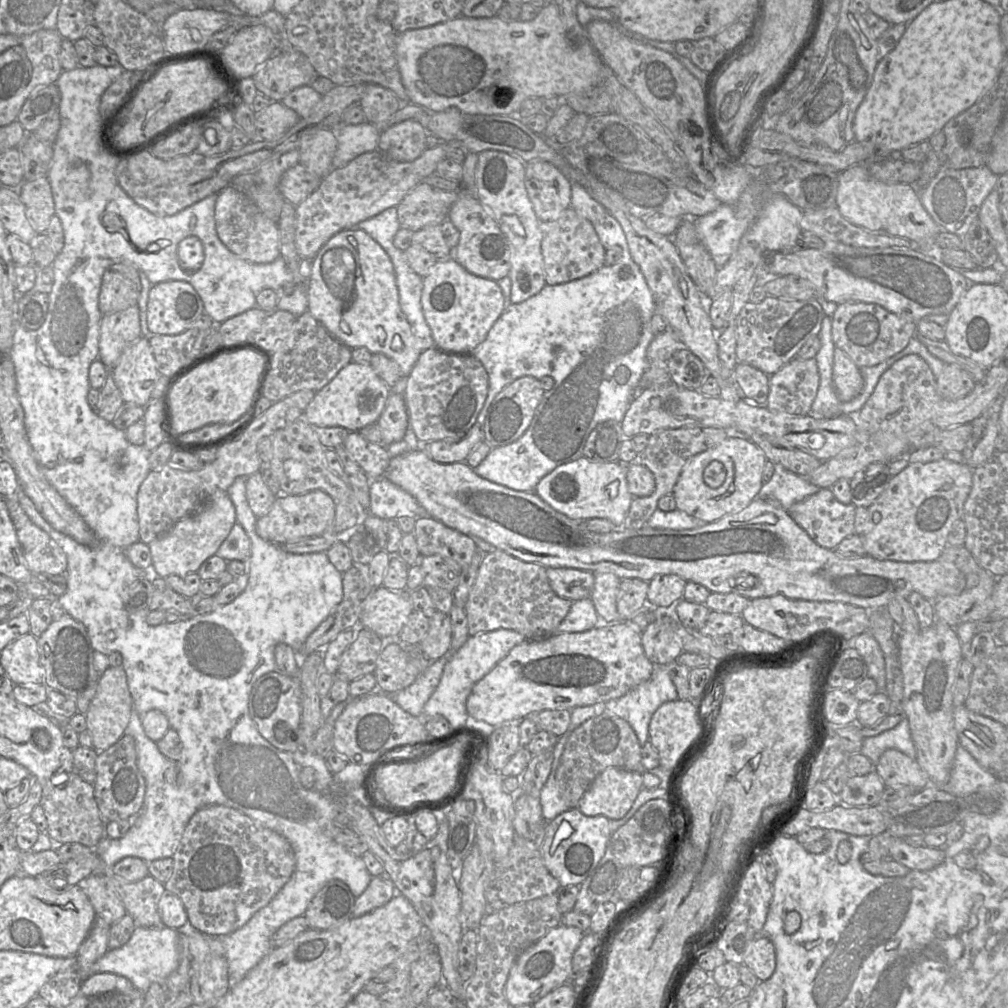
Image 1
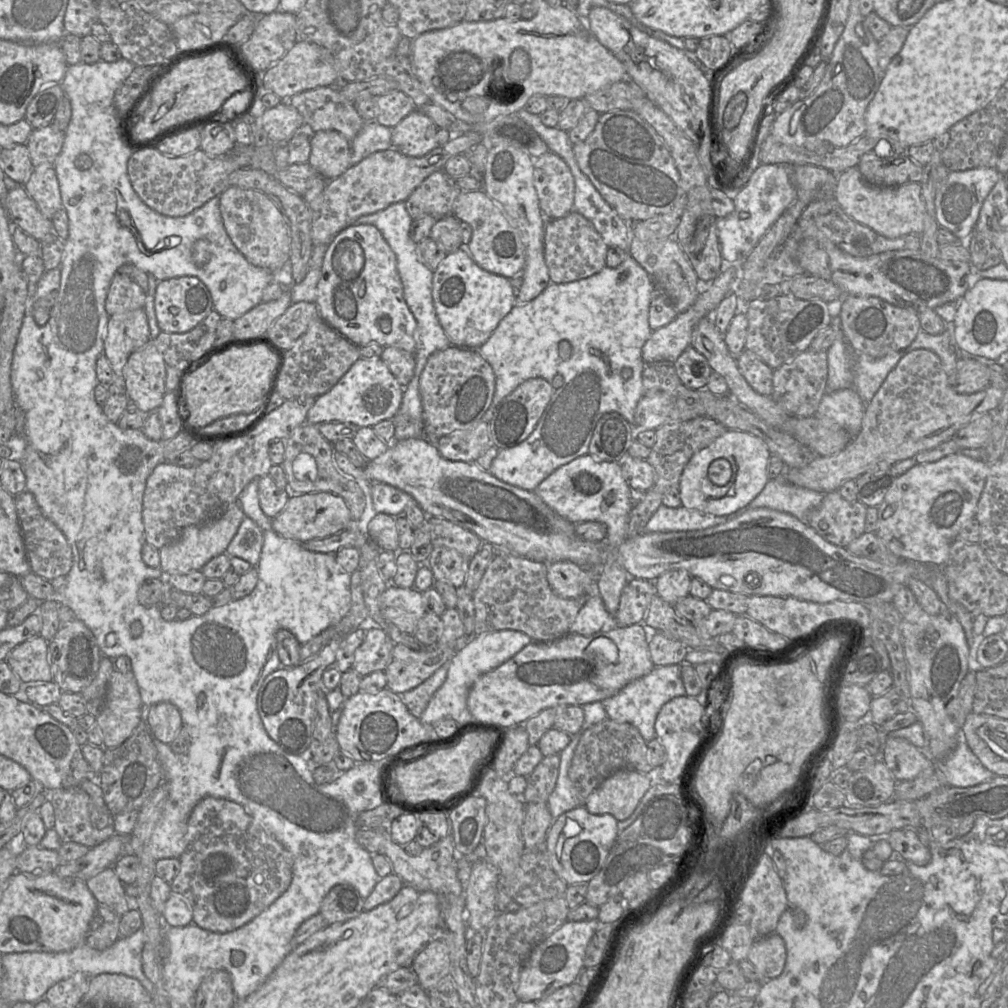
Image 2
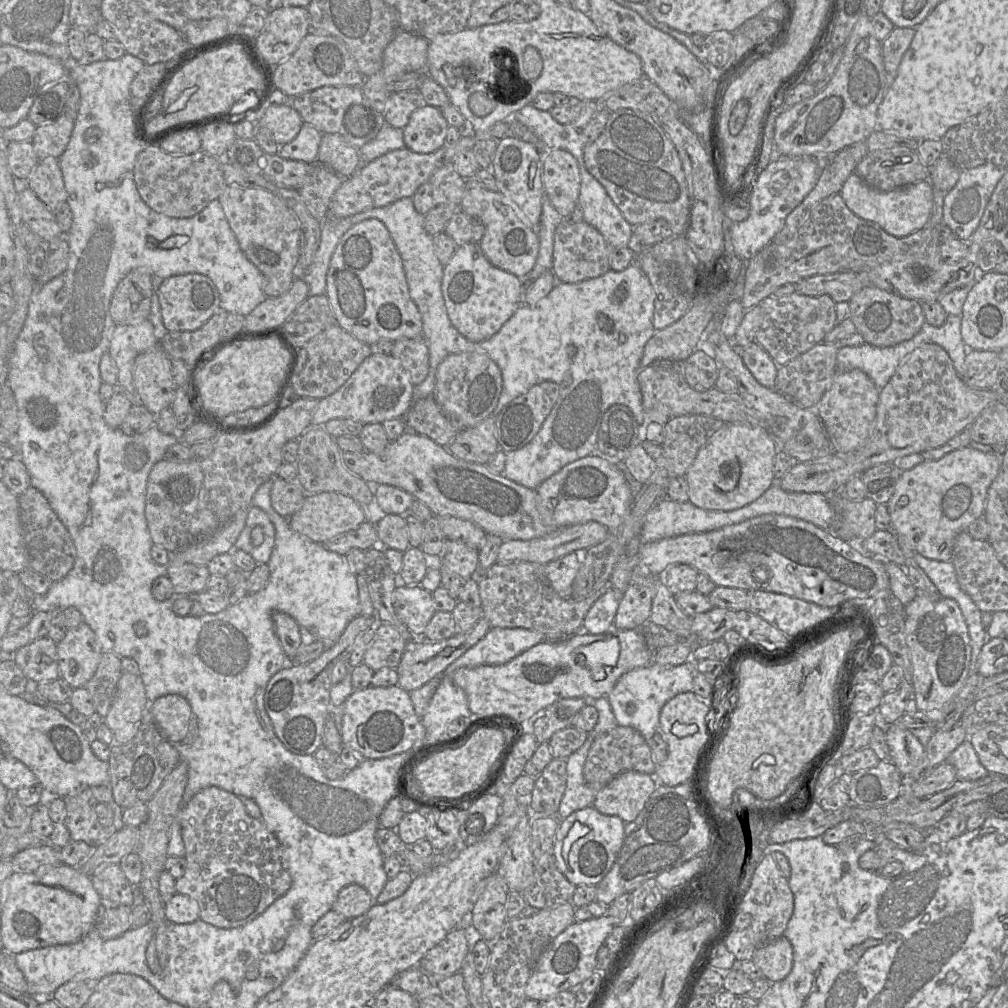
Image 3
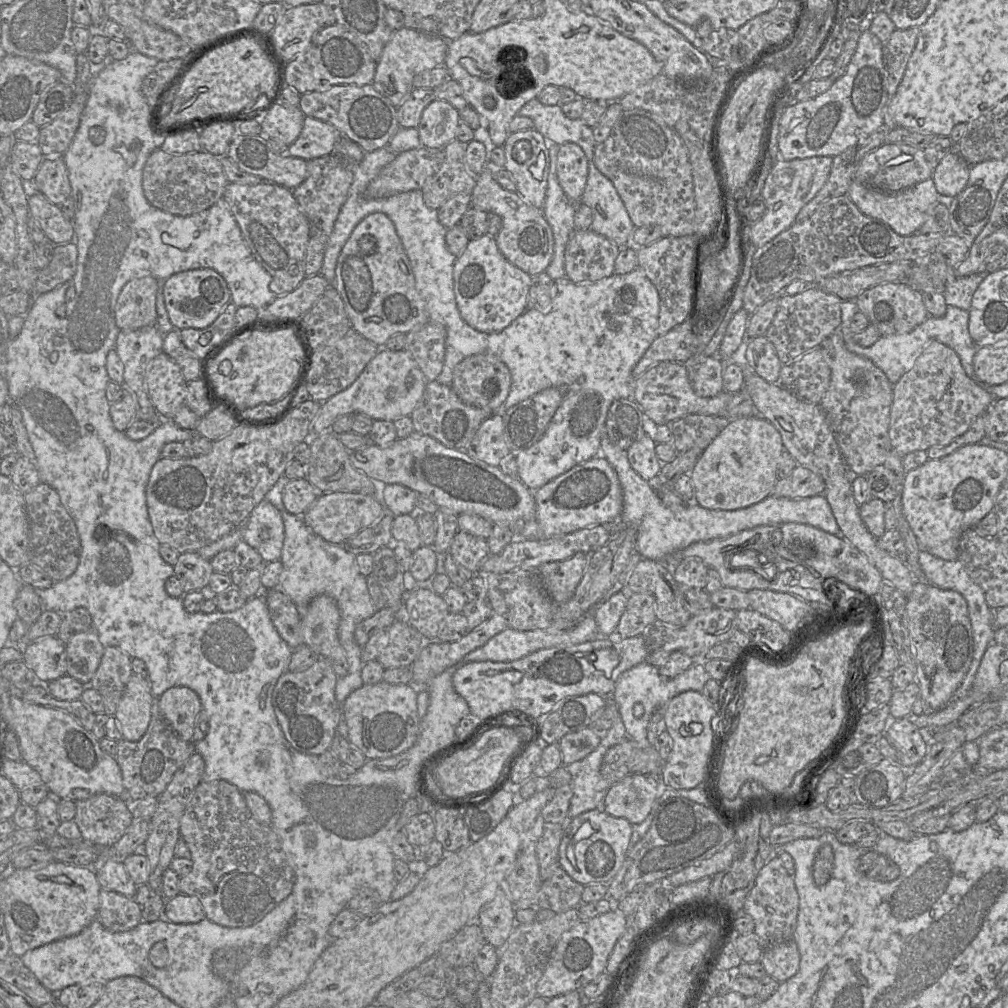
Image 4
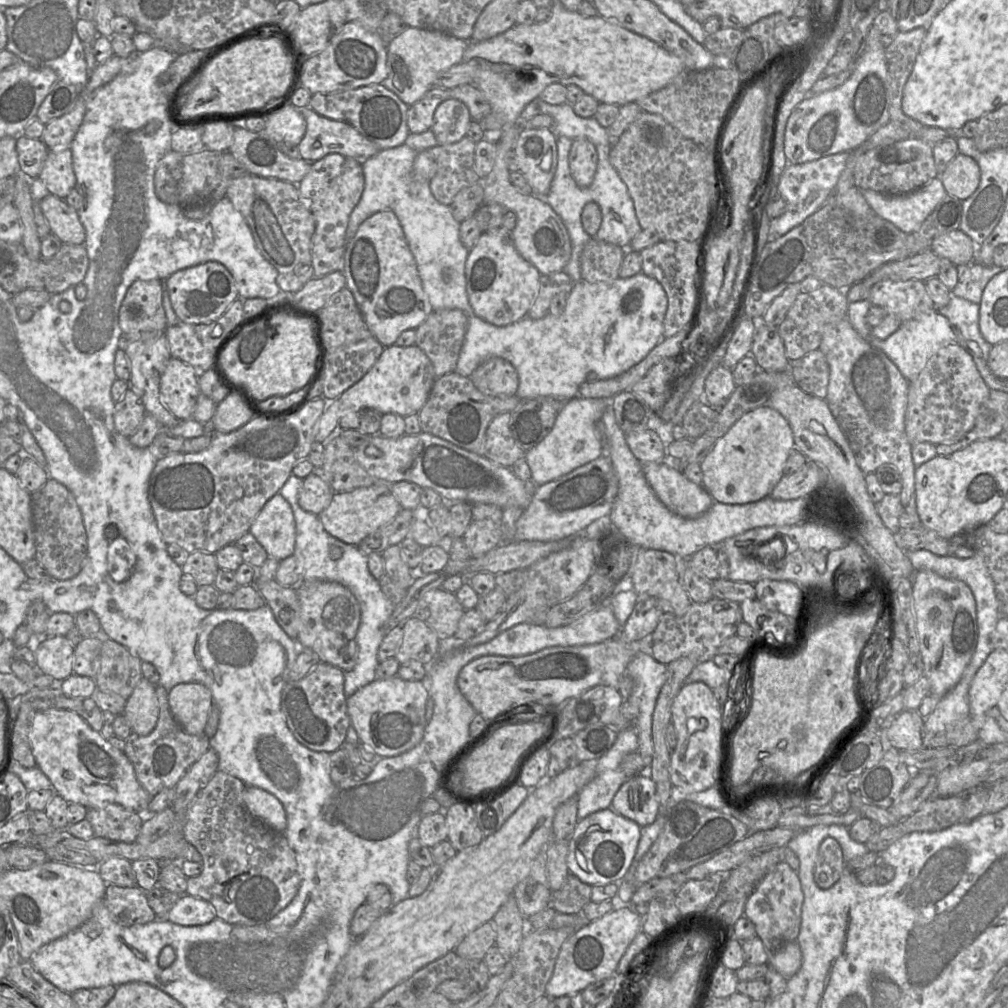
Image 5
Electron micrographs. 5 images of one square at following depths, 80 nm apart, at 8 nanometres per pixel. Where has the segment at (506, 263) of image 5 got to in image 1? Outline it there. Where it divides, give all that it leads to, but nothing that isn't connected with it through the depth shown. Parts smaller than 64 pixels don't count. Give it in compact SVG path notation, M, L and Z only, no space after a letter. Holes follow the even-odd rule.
M452 257L439 260L423 277L421 303L436 347L451 353L471 353L506 307L497 281L468 272Z

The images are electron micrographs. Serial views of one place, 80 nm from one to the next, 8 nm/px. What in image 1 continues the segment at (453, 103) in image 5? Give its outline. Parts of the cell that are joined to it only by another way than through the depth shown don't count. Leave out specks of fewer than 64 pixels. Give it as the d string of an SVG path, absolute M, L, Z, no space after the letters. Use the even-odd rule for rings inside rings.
M408 119L381 132L378 150L395 161L414 161L427 149L428 134L420 121Z

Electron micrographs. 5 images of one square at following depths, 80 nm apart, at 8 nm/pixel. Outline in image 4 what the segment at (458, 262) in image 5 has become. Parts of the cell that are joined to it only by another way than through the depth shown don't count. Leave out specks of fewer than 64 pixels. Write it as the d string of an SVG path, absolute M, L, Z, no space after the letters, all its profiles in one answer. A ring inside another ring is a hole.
M388 147L381 148L365 153L362 160L357 164L350 164L353 165L353 182L350 187L350 193L336 219L334 229L330 235L324 253L323 264L319 274L324 276L331 285L335 276L337 259L354 228L364 218L373 213L380 212L386 214L393 222L408 256L415 278L416 289L425 305L430 321L439 323L446 329L447 336L444 365L436 381L444 385L451 385L453 380L453 366L462 358L460 356L457 357L458 349L461 346L461 342L465 344L465 340L457 331L453 330L451 323L455 326L459 324L461 327L465 325L467 328L471 328L471 326L461 317L456 303L453 267L457 257L448 250L446 245L445 237L448 229L440 223L437 210L429 208L425 204L421 189L401 192L379 199L366 199L363 197L367 185L385 166L396 158L397 154L398 153Z

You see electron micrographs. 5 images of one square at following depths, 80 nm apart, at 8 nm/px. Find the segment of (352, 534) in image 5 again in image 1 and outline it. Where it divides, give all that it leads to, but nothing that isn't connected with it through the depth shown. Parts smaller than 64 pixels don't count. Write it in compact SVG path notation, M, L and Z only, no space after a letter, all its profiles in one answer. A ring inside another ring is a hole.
M323 490L298 495L277 496L270 511L257 518L256 533L264 540L278 545L296 539L326 534L335 516L335 503Z

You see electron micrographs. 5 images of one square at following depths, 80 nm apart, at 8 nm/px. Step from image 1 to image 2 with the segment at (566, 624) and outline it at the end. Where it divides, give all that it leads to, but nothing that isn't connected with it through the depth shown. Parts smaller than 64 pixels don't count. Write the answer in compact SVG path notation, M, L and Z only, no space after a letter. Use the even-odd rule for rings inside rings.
M594 587L589 592L589 597L571 625L569 633L580 635L595 634L606 627L612 618L613 616L607 611Z

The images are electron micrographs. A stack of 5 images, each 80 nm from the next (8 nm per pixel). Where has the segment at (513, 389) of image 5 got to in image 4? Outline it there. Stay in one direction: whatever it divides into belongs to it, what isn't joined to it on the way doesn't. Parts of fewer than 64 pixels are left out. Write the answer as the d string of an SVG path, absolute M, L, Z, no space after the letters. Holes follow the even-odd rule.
M474 354L466 357L454 369L450 385L465 403L494 414L507 399L511 387L511 374L506 364L493 354Z

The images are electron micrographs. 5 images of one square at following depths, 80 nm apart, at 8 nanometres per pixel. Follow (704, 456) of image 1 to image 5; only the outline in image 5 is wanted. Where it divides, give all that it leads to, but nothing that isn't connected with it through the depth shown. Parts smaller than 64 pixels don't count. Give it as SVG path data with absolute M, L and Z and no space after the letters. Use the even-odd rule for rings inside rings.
M764 405L745 413L721 437L700 462L702 486L714 502L747 504L767 496L784 476L790 452L795 449L789 422L777 410Z

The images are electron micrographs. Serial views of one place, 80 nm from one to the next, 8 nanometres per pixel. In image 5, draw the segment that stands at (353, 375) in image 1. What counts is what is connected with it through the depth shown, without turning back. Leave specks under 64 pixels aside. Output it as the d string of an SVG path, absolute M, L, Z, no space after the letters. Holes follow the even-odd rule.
M392 345L383 349L371 369L327 407L313 427L313 442L323 443L339 428L340 419L349 412L374 409L382 414L395 413L403 417L418 414L428 399L436 380L434 367L418 346Z

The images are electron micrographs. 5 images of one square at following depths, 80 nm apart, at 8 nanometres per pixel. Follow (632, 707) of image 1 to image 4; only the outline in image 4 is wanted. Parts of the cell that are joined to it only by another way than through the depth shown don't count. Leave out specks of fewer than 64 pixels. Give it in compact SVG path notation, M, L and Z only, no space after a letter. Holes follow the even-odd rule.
M700 659L674 678L661 676L659 667L653 666L647 661L622 673L615 685L612 697L617 704L622 722L625 726L626 738L632 738L641 748L650 747L651 744L647 739L647 730L651 716L658 708L666 707L670 700L682 692L689 690L701 692L705 683L711 679L704 667L704 663L707 660L712 659ZM635 703L642 704L643 706L644 712L640 717L635 717L633 714L632 707Z

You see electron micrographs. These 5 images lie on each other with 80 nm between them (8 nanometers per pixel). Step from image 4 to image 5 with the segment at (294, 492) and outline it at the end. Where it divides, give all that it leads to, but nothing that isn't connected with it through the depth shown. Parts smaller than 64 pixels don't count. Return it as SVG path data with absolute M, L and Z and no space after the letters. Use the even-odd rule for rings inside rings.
M312 473L303 479L298 504L303 510L319 515L330 505L334 494L327 482Z

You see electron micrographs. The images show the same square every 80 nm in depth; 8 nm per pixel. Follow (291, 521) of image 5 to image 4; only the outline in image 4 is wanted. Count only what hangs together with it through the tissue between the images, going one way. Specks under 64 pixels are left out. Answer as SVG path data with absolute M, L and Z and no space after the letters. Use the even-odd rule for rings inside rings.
M263 500L251 512L242 540L253 547L265 563L280 560L285 532L281 512Z

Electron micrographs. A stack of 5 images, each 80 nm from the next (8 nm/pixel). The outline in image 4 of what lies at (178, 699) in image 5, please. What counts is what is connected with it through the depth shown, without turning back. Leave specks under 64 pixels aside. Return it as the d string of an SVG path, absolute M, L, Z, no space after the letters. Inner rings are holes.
M175 686L159 697L158 706L173 732L191 741L197 716L203 710L198 694L189 687Z

